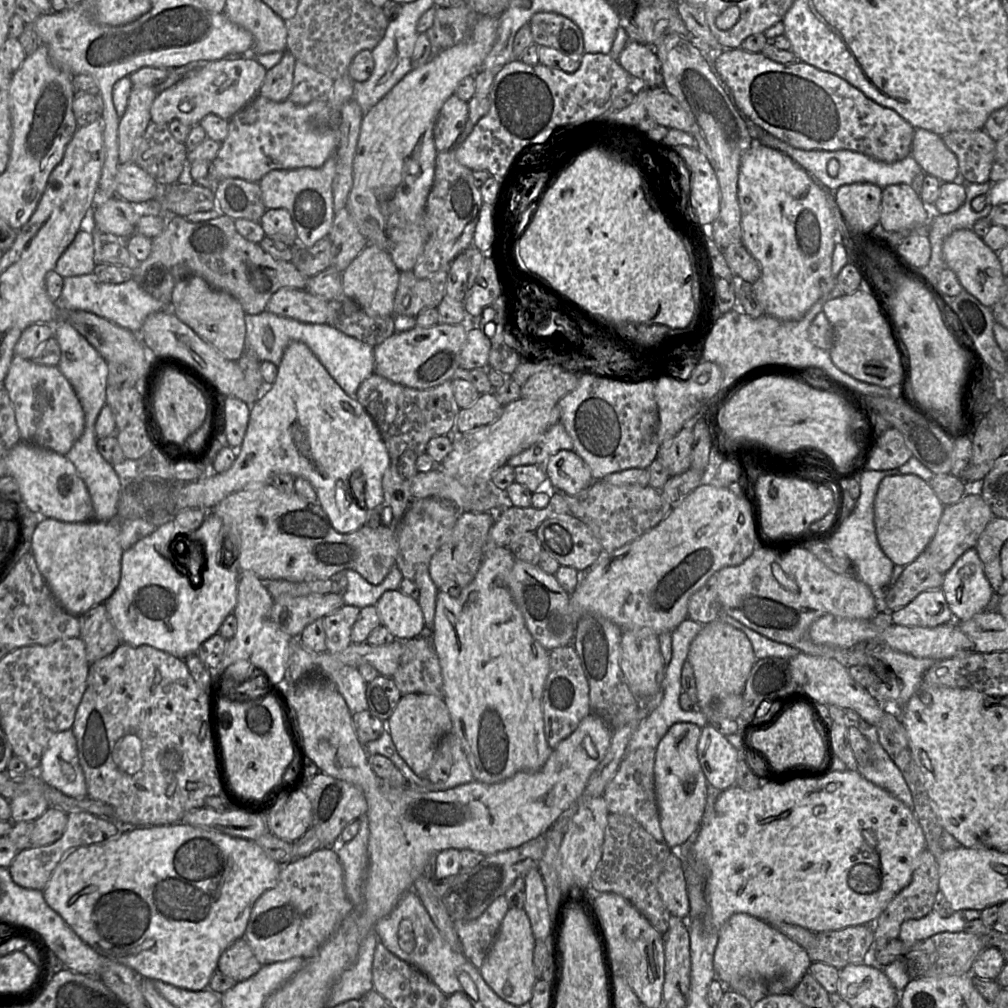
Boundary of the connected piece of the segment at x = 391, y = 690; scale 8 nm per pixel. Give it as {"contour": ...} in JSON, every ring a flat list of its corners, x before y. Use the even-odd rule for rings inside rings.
{"contour":[[380,674,367,683,366,698,369,710,386,724,401,697,402,694,391,677]]}

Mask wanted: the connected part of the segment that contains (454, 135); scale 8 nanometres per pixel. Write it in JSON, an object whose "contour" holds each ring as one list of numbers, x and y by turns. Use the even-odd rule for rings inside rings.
{"contour":[[455,94,451,95,441,107,434,125,433,138,438,152,455,148,467,119,468,103]]}

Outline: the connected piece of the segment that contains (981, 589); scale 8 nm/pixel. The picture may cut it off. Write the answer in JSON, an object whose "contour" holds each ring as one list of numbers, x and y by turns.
{"contour":[[976,547,965,551,953,567,944,575,942,590,953,614,953,620,962,622,971,619,976,614,986,610,994,593,978,556]]}

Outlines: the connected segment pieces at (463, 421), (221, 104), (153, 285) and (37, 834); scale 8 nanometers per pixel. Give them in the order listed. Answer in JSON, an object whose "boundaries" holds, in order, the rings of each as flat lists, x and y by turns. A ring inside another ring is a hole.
{"boundaries":[[[494,393,482,394,471,406,459,410,455,421,455,431,464,433,492,423,500,416,503,407]],[[252,55,235,60,223,58,208,61,206,65,189,71,181,80,157,95,150,109,151,122,169,124,172,120,177,119,183,124,193,127,210,113,229,120,258,94,266,73,267,69]],[[224,214,197,223,171,215,163,232,152,239,149,257,133,270,132,279,140,288,163,303,170,304,173,289,181,279,199,276,233,296,249,315,265,311,272,295,283,287,305,290,310,278,301,274,292,262,275,259,259,244,245,239,236,230,234,220]],[[50,806,37,818,33,824,30,837,30,846,41,847,54,843,58,840,66,827,68,814,63,810]]]}

